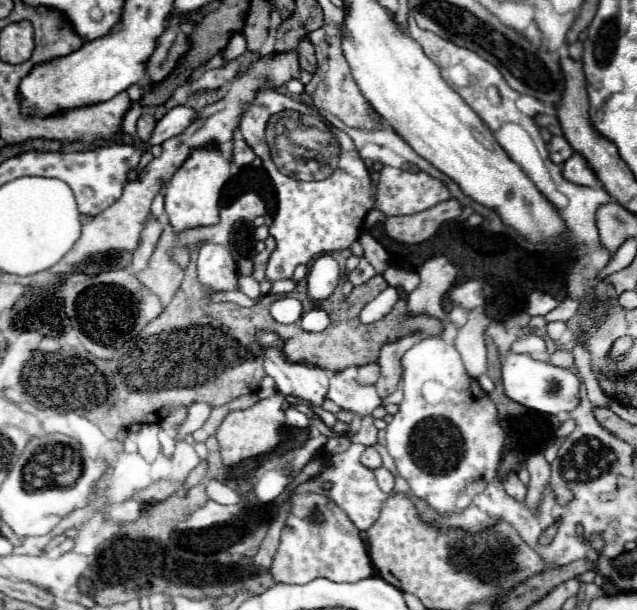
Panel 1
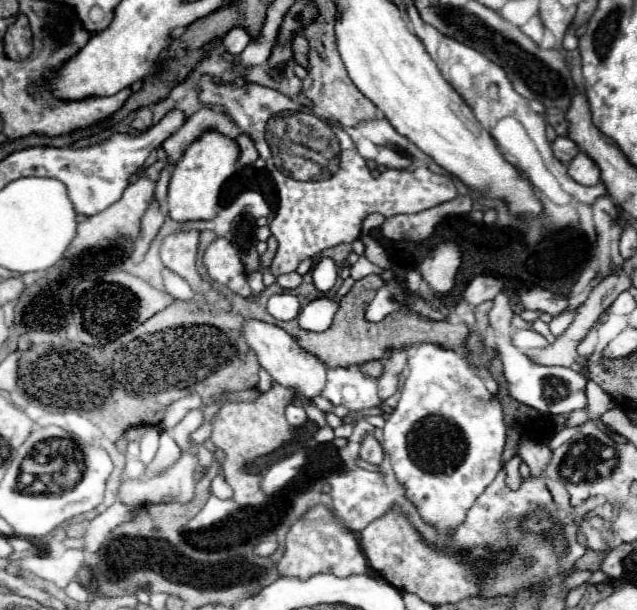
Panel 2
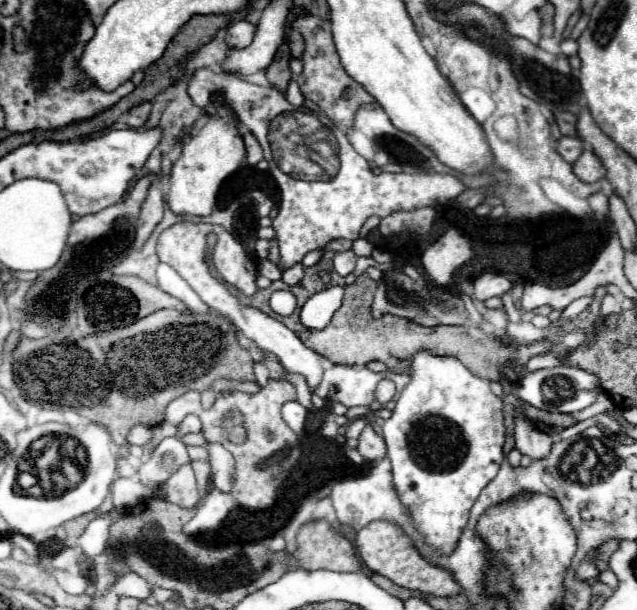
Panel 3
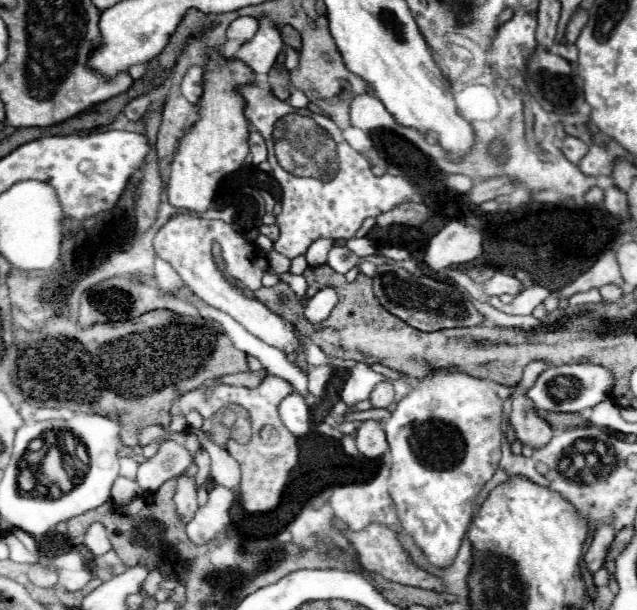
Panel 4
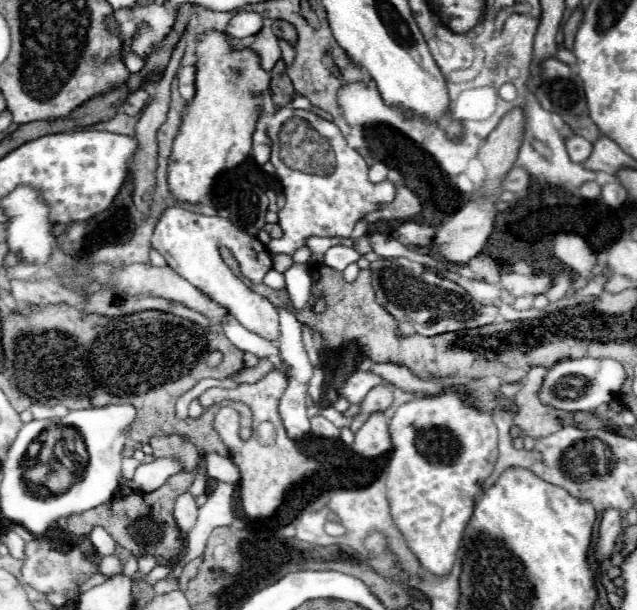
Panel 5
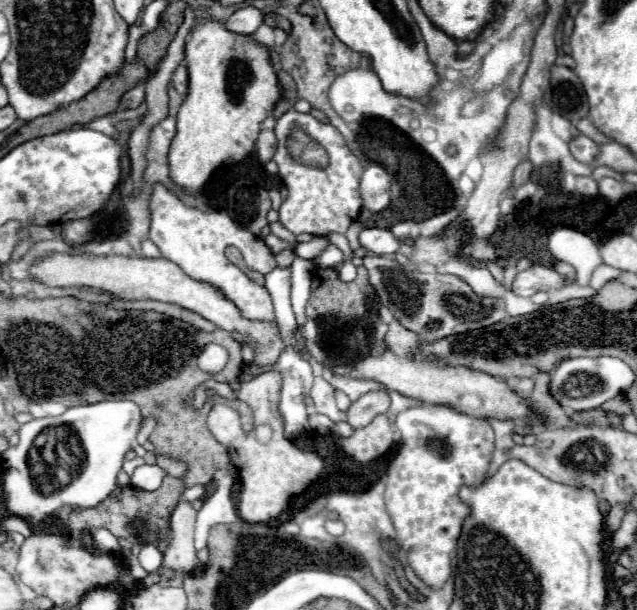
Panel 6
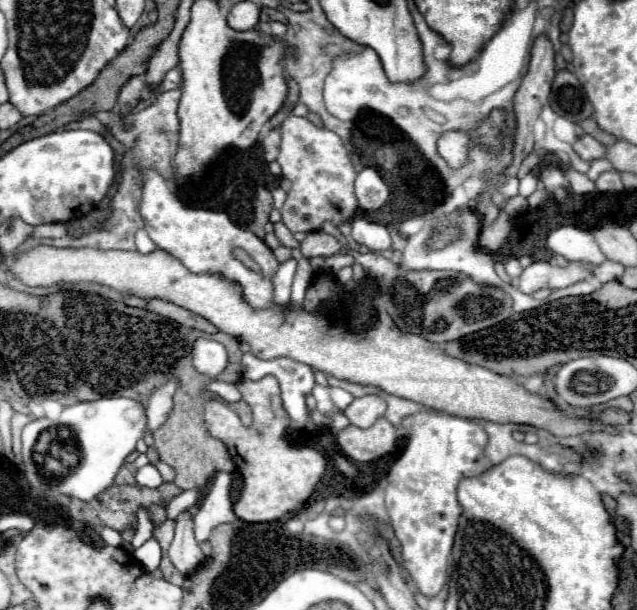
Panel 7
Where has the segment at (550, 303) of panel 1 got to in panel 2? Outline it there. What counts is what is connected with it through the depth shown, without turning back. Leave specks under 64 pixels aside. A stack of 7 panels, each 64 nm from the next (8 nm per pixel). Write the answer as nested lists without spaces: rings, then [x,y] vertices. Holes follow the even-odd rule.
[[[530,288],[530,290],[520,294],[520,300],[522,300],[522,306],[526,310],[540,310],[540,312],[548,312],[552,316],[560,314],[568,304],[566,298],[552,294],[544,288]]]

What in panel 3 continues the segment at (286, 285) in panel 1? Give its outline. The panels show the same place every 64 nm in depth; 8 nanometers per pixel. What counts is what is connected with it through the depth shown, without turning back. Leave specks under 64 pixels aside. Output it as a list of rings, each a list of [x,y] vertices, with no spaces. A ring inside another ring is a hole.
[[[296,264],[282,272],[282,282],[286,282],[288,286],[296,286],[302,280],[302,276],[304,276],[304,268],[302,268],[302,264]]]

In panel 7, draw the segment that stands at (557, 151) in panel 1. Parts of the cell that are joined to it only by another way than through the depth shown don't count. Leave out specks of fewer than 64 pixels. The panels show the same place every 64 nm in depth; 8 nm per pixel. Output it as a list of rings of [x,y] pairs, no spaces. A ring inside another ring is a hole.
[[[582,136],[574,142],[574,152],[586,160],[586,162],[592,162],[592,160],[598,160],[598,158],[604,158],[604,152],[606,152],[606,146],[602,146],[598,140],[594,140],[592,136]]]

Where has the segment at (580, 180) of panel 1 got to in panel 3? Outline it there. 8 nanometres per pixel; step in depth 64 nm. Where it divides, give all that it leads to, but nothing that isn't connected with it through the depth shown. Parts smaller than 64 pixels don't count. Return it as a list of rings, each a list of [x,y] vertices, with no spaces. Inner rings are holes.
[[[584,150],[580,158],[572,164],[572,168],[574,168],[574,174],[584,182],[596,182],[604,176],[604,168],[592,150]]]

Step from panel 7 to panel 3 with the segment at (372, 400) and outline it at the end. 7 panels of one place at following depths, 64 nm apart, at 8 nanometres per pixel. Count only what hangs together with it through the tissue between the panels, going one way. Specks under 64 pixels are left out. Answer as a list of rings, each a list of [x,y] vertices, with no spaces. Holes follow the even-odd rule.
[[[388,378],[382,380],[382,382],[378,384],[378,388],[376,388],[376,400],[378,400],[380,404],[386,404],[388,400],[392,400],[394,394],[396,394],[396,386],[394,386],[394,382],[388,380]]]

